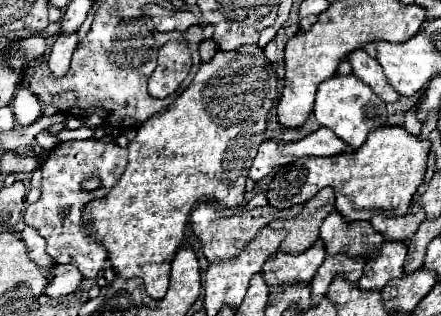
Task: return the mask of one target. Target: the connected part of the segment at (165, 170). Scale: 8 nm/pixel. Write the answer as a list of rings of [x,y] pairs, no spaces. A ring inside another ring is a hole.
[[[258,44],[242,46],[234,52],[216,52],[208,64],[200,66],[190,86],[168,108],[154,114],[138,128],[136,138],[128,144],[126,172],[106,198],[90,202],[84,210],[84,226],[92,224],[94,238],[106,248],[116,276],[142,278],[146,294],[154,300],[166,296],[170,262],[182,242],[194,206],[198,206],[198,202],[214,200],[226,208],[236,208],[244,202],[248,170],[266,132],[266,124],[248,122],[248,110],[254,110],[256,106],[256,92],[252,92],[252,66],[254,70],[260,70],[256,74],[262,74],[264,80],[268,74],[276,74]]]

